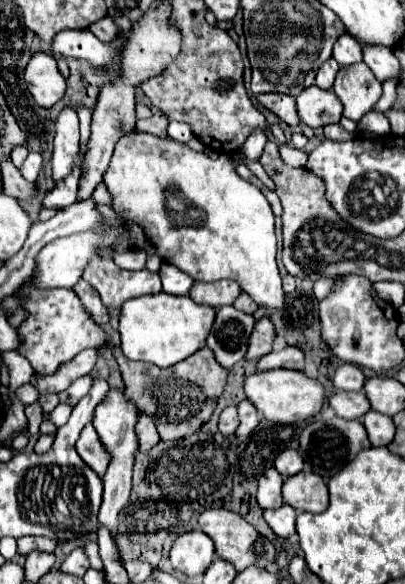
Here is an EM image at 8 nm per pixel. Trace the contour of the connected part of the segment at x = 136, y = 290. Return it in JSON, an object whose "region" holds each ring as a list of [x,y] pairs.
{"region":[[[94,256],[92,262],[86,266],[82,278],[96,288],[108,308],[120,308],[120,304],[130,298],[158,294],[162,290],[158,274],[152,274],[146,268],[138,272],[122,270],[112,262],[110,256]]]}

